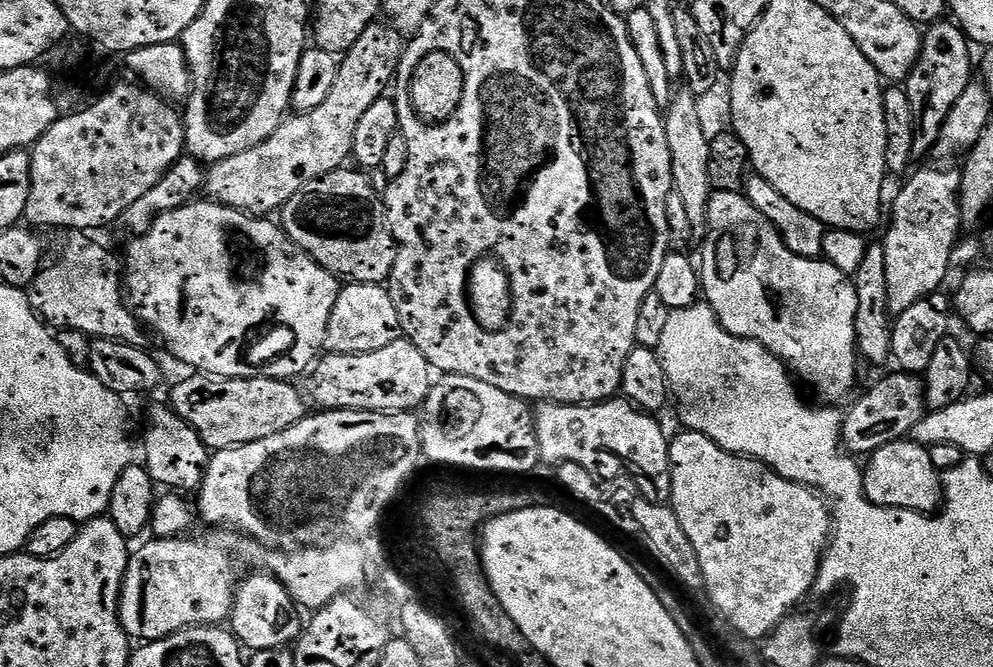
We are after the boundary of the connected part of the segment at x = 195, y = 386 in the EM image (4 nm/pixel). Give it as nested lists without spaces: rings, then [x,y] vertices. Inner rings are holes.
[[[188,374],[172,392],[170,407],[202,438],[209,450],[236,448],[240,444],[258,442],[278,434],[303,420],[305,397],[287,380],[271,380],[261,376],[222,378]]]

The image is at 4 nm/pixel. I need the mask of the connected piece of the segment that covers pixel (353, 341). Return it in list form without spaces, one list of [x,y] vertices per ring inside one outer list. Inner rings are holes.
[[[345,283],[338,294],[338,302],[334,302],[334,310],[326,326],[324,348],[332,354],[366,354],[374,350],[382,350],[382,346],[390,346],[390,342],[401,339],[402,331],[397,310],[391,301],[388,288],[379,284]]]

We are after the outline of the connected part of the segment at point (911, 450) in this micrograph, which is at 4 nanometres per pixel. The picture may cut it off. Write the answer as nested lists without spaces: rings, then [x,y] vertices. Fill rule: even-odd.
[[[908,438],[873,452],[863,471],[865,496],[872,504],[883,508],[935,513],[943,503],[943,479],[932,456],[929,449]]]

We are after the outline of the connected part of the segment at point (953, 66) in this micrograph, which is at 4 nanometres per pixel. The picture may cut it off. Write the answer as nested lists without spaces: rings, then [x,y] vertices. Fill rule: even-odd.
[[[951,19],[938,20],[923,29],[920,57],[906,81],[910,107],[914,113],[913,157],[920,158],[935,149],[938,134],[942,134],[942,122],[946,122],[946,114],[950,114],[954,102],[962,98],[962,90],[972,83],[974,56],[972,60],[971,50],[968,37],[960,25]]]

